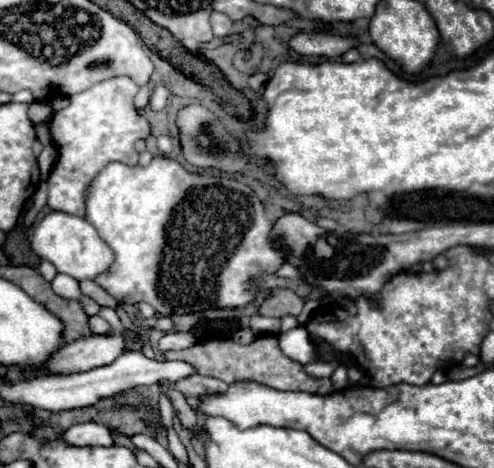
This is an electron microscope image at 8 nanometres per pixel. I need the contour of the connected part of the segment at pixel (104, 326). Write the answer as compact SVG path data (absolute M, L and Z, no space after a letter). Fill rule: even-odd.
M95 315L95 317L89 317L89 329L91 329L91 333L101 335L101 333L107 333L109 331L109 323L103 317Z

